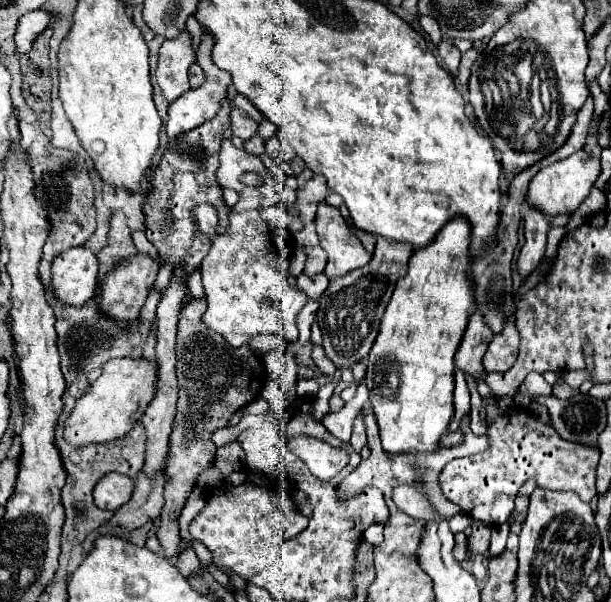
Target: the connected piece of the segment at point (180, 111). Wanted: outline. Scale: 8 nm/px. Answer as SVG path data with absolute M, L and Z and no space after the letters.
M203 31L203 39L201 39L201 43L197 45L197 63L201 65L201 69L205 71L205 83L199 87L199 89L189 89L185 95L181 95L177 101L173 101L171 105L169 105L169 121L167 121L167 135L171 137L171 139L175 139L175 137L179 137L179 135L183 135L183 133L187 133L187 131L191 131L191 129L195 129L195 127L199 127L201 123L205 123L205 121L209 121L209 119L213 119L213 115L217 115L217 111L219 111L219 103L221 103L221 99L223 97L227 97L227 87L231 85L231 75L227 73L227 71L223 71L223 69L219 69L215 63L213 63L213 59L211 59L211 49L213 49L213 35L209 33L209 31Z

